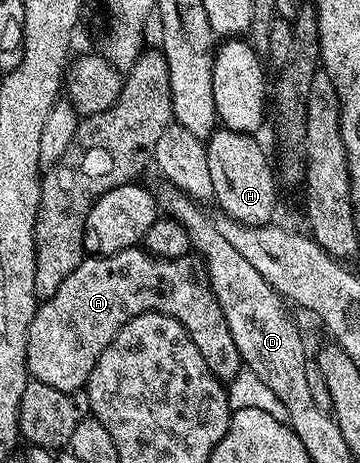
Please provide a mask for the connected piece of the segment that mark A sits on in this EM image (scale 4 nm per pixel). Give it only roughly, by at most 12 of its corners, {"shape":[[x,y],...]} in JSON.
{"shape":[[89,255],[37,307],[37,385],[75,393],[123,324],[173,316],[242,367],[203,259]]}

